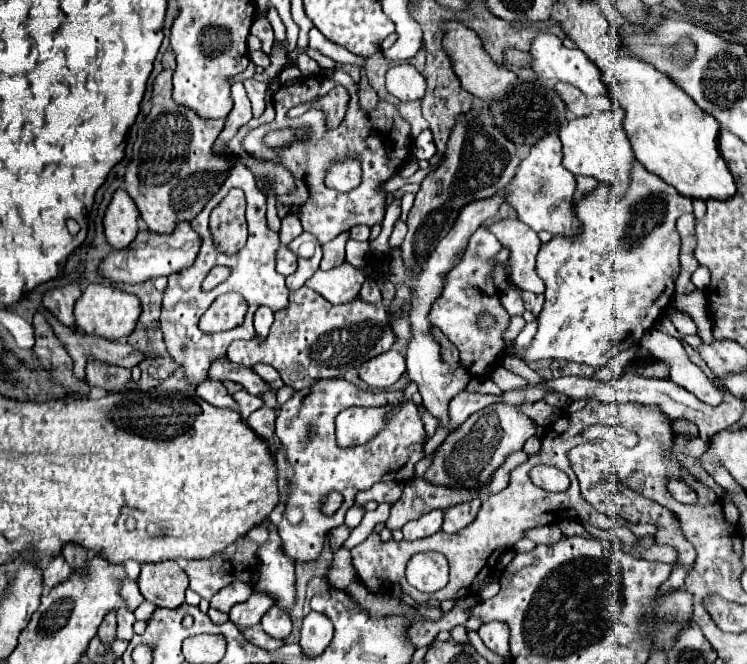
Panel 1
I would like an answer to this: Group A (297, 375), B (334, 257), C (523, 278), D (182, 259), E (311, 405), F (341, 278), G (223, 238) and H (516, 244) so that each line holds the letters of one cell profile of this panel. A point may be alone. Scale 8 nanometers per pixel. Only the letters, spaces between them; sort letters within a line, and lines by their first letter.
A
B
C H
D
E
F
G

